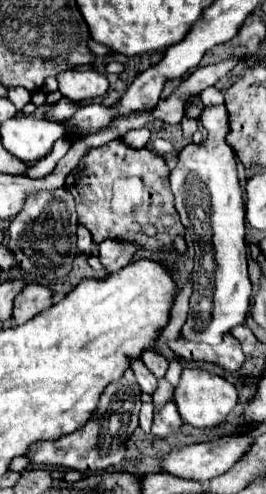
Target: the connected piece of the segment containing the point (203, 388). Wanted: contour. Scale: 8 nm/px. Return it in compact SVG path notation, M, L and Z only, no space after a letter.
M183 369L181 381L175 387L173 401L177 403L179 415L185 423L193 427L217 427L229 415L229 411L233 411L233 407L237 405L237 389L227 379L213 375L209 371Z

